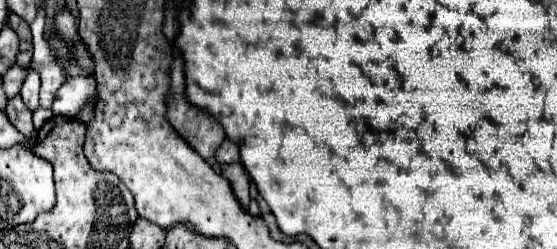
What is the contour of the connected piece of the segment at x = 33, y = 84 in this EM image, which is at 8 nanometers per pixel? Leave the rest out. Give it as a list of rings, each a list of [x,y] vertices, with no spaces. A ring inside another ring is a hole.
[[[28,68],[28,76],[22,84],[22,90],[20,90],[20,96],[24,100],[24,104],[30,108],[30,110],[36,110],[38,108],[38,88],[40,88],[40,76]]]

